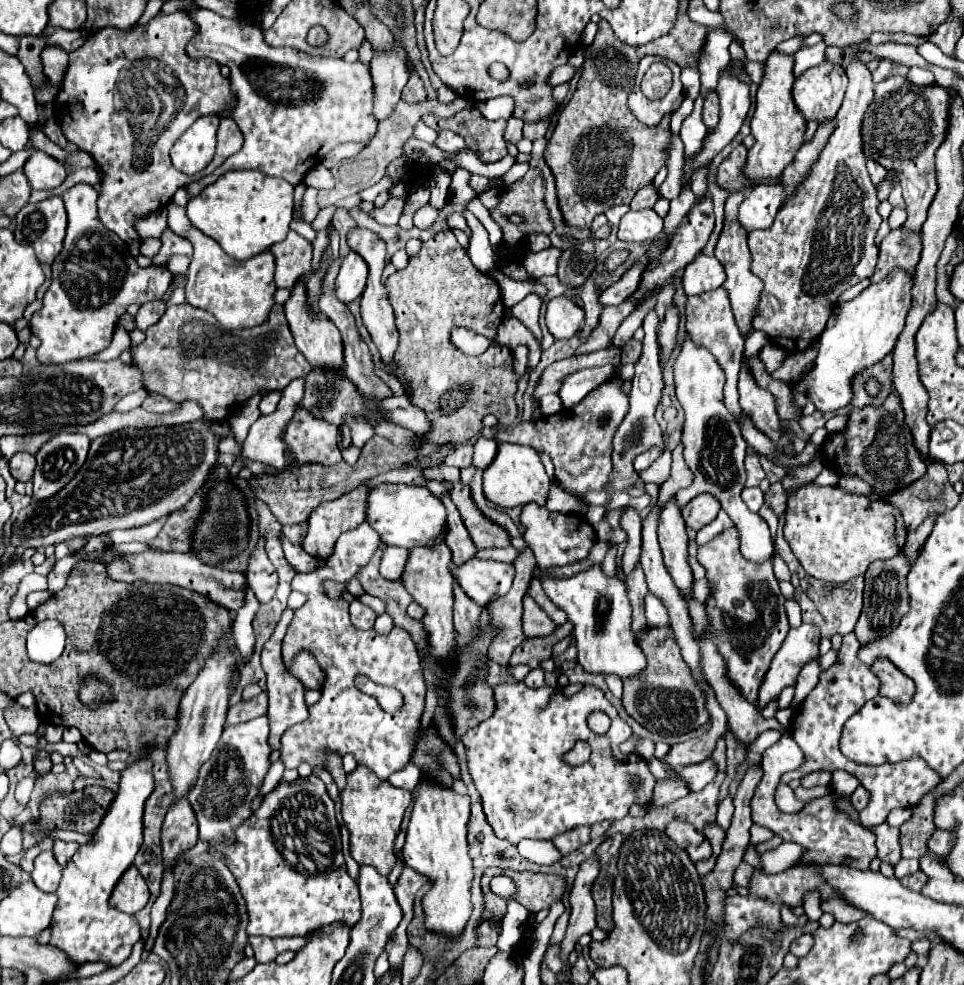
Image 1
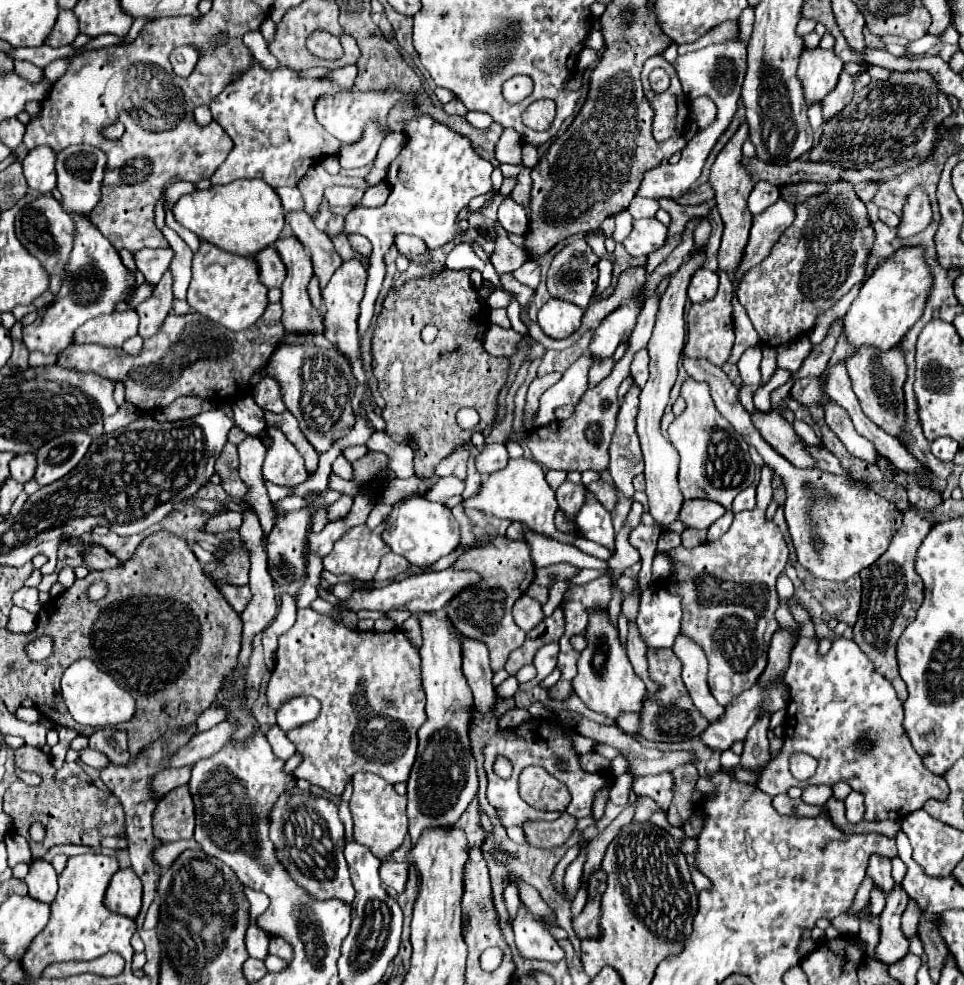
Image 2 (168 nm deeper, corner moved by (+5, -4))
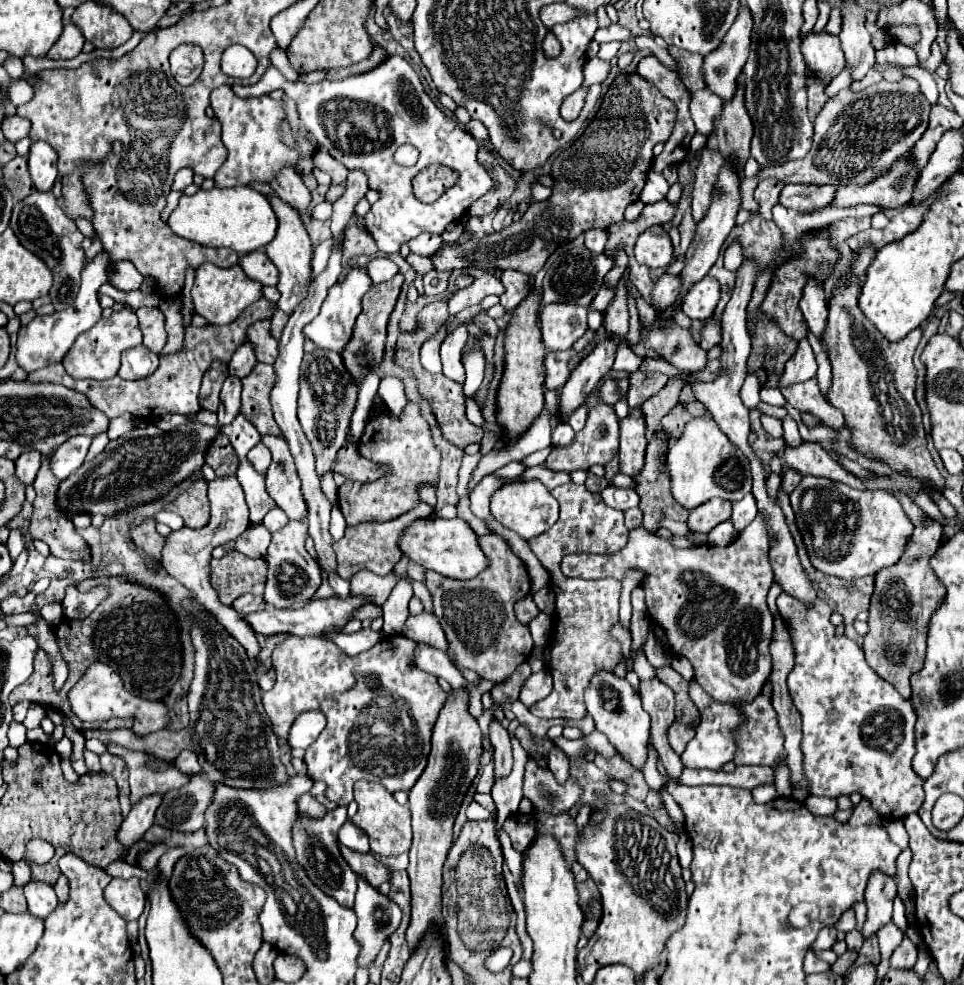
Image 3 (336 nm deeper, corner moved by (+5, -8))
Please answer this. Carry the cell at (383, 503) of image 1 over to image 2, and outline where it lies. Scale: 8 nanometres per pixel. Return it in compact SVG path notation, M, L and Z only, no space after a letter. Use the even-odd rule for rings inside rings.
M411 497L409 501L395 503L385 523L387 523L387 531L383 533L383 541L391 547L393 553L403 555L411 565L419 565L419 567L433 565L435 561L453 553L461 545L459 523L453 517L451 509L441 503L431 503L423 497Z

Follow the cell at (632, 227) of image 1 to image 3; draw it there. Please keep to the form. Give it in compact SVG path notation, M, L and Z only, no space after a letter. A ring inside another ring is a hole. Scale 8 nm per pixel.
M661 225L649 227L637 237L635 259L647 267L667 267L673 261L673 245Z

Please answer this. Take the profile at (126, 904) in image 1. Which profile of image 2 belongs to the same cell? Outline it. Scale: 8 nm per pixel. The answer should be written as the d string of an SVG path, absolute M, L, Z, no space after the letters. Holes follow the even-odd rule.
M133 869L117 871L107 887L105 905L109 911L135 919L141 909L141 881Z

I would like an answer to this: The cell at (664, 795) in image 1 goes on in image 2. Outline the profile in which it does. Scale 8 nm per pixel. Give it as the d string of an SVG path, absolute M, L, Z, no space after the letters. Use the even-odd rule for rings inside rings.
M629 805L605 831L601 831L589 845L587 849L587 863L585 863L585 869L583 869L583 875L589 879L597 869L599 869L599 863L605 855L605 849L609 845L609 841L613 841L613 837L619 833L619 829L623 825L627 825L631 819L633 819L633 813L635 813L635 805Z

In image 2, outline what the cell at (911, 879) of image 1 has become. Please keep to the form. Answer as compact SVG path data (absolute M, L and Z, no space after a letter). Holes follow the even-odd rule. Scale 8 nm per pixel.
M895 887L889 895L887 895L887 907L881 913L879 921L881 921L881 935L879 935L879 943L875 947L875 959L881 957L881 963L895 963L901 957L905 957L909 941L901 931L901 913L907 907L907 893L903 887Z

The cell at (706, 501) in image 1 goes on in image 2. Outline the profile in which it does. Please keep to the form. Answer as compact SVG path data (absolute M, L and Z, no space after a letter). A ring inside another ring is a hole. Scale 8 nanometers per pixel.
M691 499L685 501L679 513L679 519L685 525L691 525L695 529L709 529L725 509L717 501L707 501L707 499Z

